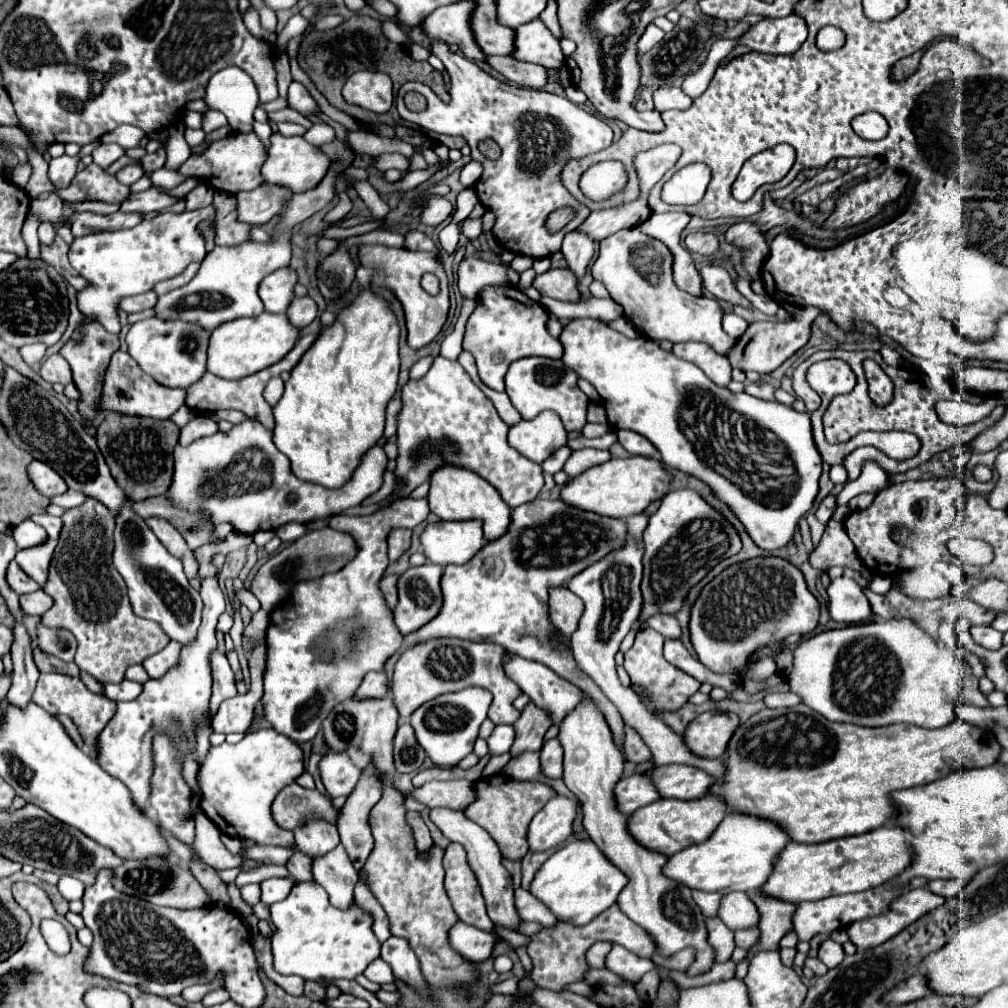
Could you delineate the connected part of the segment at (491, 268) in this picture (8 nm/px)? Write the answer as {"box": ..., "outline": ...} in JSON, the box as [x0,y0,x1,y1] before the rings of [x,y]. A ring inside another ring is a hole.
{"box":[459,259,519,297],"outline":[[[463,259],[459,265],[459,291],[465,297],[477,297],[477,293],[495,283],[511,283],[511,287],[517,287],[519,273],[511,269],[511,265],[501,263],[487,263],[481,259]]]}

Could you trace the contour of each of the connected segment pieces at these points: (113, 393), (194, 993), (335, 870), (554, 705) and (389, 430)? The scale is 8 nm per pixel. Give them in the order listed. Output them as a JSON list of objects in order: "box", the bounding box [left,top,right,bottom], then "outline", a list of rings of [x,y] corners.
[{"box":[101,351,185,419],"outline":[[[115,351],[105,373],[103,383],[103,397],[101,407],[103,411],[117,411],[123,415],[141,415],[141,417],[155,417],[155,419],[169,419],[179,407],[185,405],[185,389],[171,389],[161,387],[151,375],[141,371],[141,367],[133,361],[133,357],[125,351]]]},{"box":[181,979,221,1003],"outline":[[[215,979],[215,983],[209,983],[209,985],[193,985],[193,987],[187,987],[181,997],[189,1003],[195,1003],[195,1001],[201,1001],[209,991],[215,991],[215,989],[221,989],[221,981]]]},{"box":[313,845,359,909],"outline":[[[343,845],[313,859],[313,881],[329,893],[329,901],[335,907],[345,909],[353,903],[353,887],[359,881],[359,873]]]},{"box":[503,655,585,725],"outline":[[[503,655],[503,667],[505,667],[505,673],[509,679],[513,679],[521,691],[525,695],[531,697],[531,701],[543,709],[549,717],[551,717],[551,723],[553,725],[561,725],[561,721],[581,703],[581,699],[585,697],[581,689],[577,689],[575,685],[571,685],[569,681],[561,679],[557,673],[553,673],[549,667],[545,667],[543,663],[537,663],[537,661],[529,661],[529,659],[523,659],[519,655]]]},{"box":[379,397,403,447],"outline":[[[393,397],[393,399],[389,401],[389,405],[387,405],[387,425],[385,425],[385,435],[383,435],[381,441],[379,441],[381,447],[383,447],[385,441],[387,441],[391,435],[395,435],[395,431],[397,431],[397,417],[399,417],[401,405],[403,405],[403,403],[401,403],[399,397]]]}]

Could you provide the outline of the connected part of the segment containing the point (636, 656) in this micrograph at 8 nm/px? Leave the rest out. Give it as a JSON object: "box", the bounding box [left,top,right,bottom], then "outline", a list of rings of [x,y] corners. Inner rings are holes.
{"box":[625,629,701,713],"outline":[[[643,629],[643,631],[637,633],[633,647],[625,653],[625,671],[629,673],[629,677],[631,677],[633,683],[645,687],[653,695],[653,705],[655,705],[655,709],[657,707],[661,709],[659,713],[681,709],[687,703],[687,699],[701,685],[691,675],[687,675],[685,671],[681,671],[681,669],[673,667],[669,661],[665,661],[665,657],[663,657],[663,641],[665,641],[663,635],[659,635],[657,631]]]}

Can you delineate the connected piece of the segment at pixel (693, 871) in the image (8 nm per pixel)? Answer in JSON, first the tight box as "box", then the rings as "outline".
{"box":[663,811,791,895],"outline":[[[731,811],[705,843],[691,845],[669,857],[663,873],[685,883],[689,889],[717,891],[721,895],[731,891],[747,893],[759,889],[769,879],[779,853],[789,841],[791,837],[775,821]]]}

